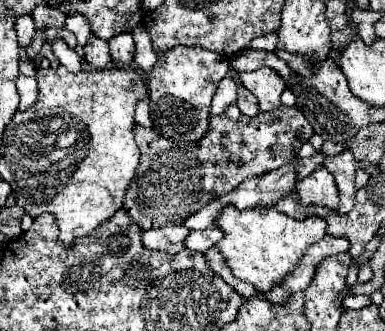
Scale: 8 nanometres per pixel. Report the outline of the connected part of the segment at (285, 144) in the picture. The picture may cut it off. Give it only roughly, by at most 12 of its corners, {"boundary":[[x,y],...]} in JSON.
{"boundary":[[261,112],[175,146],[137,126],[123,200],[143,230],[291,162],[313,132]]}

